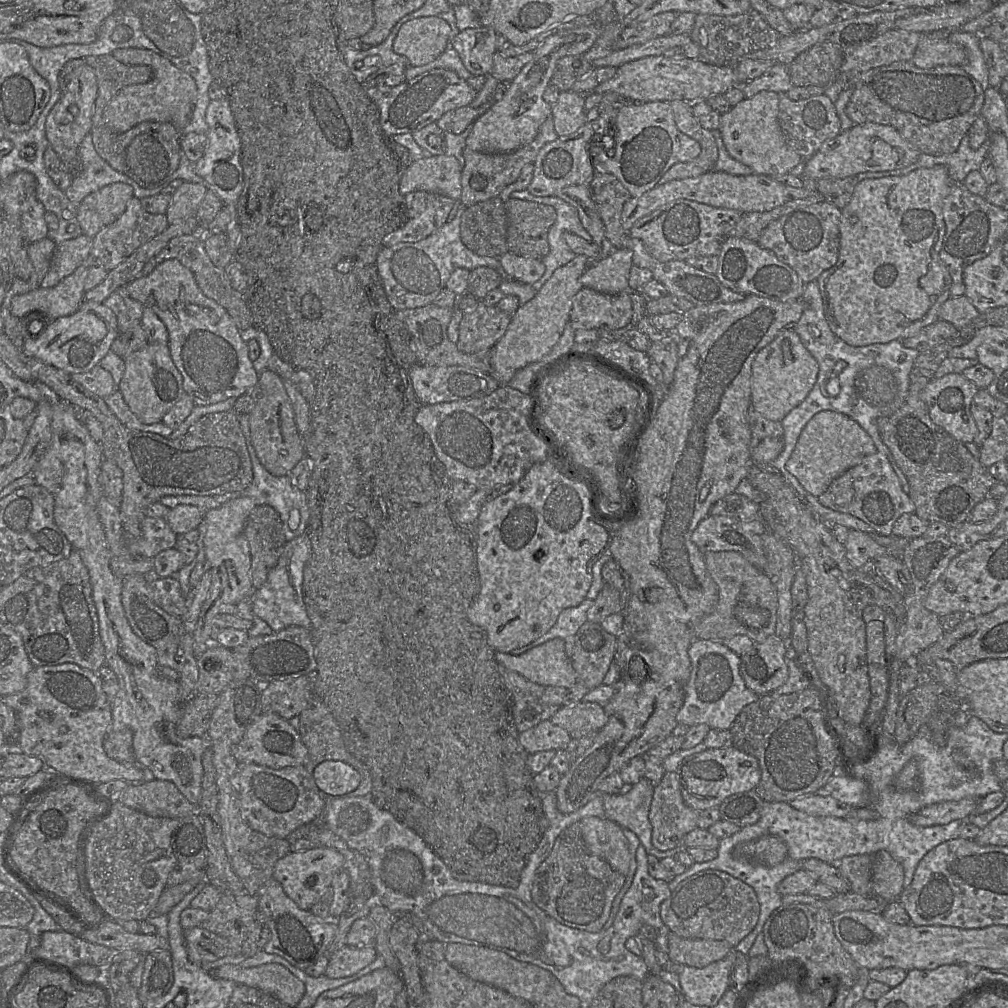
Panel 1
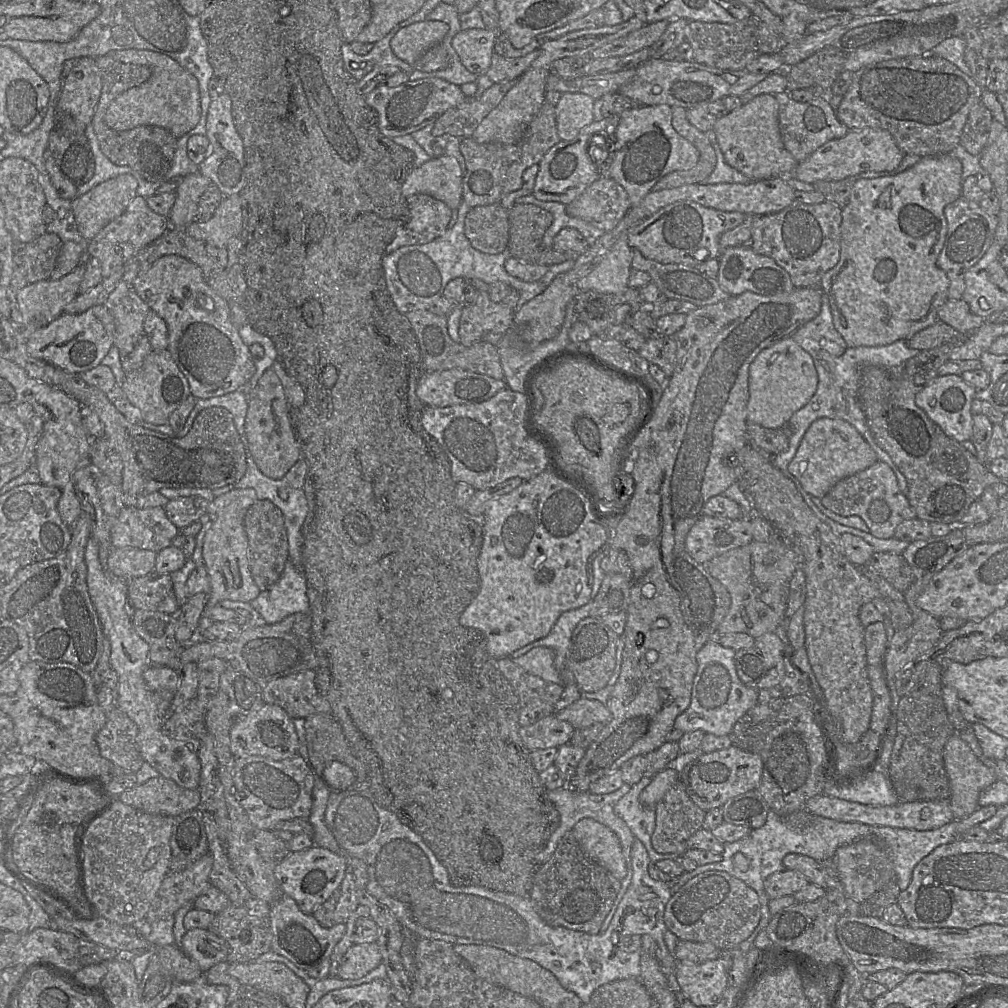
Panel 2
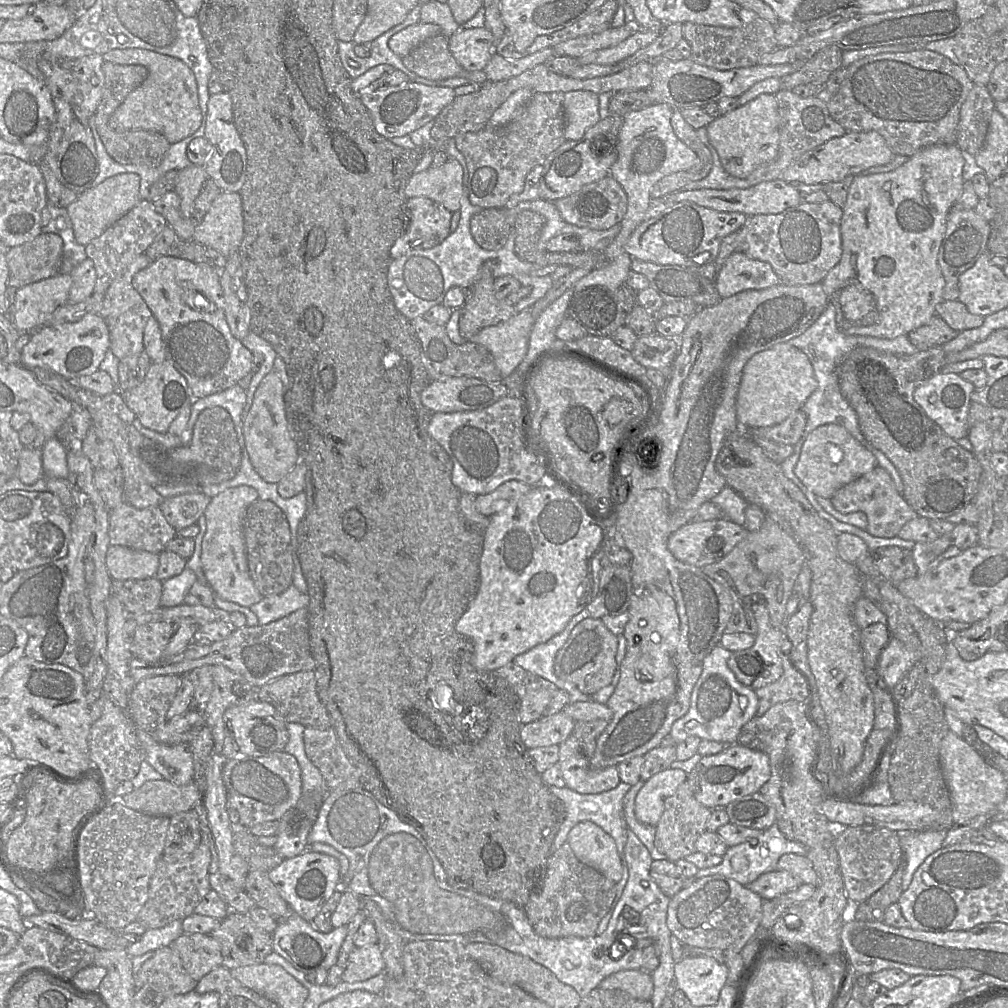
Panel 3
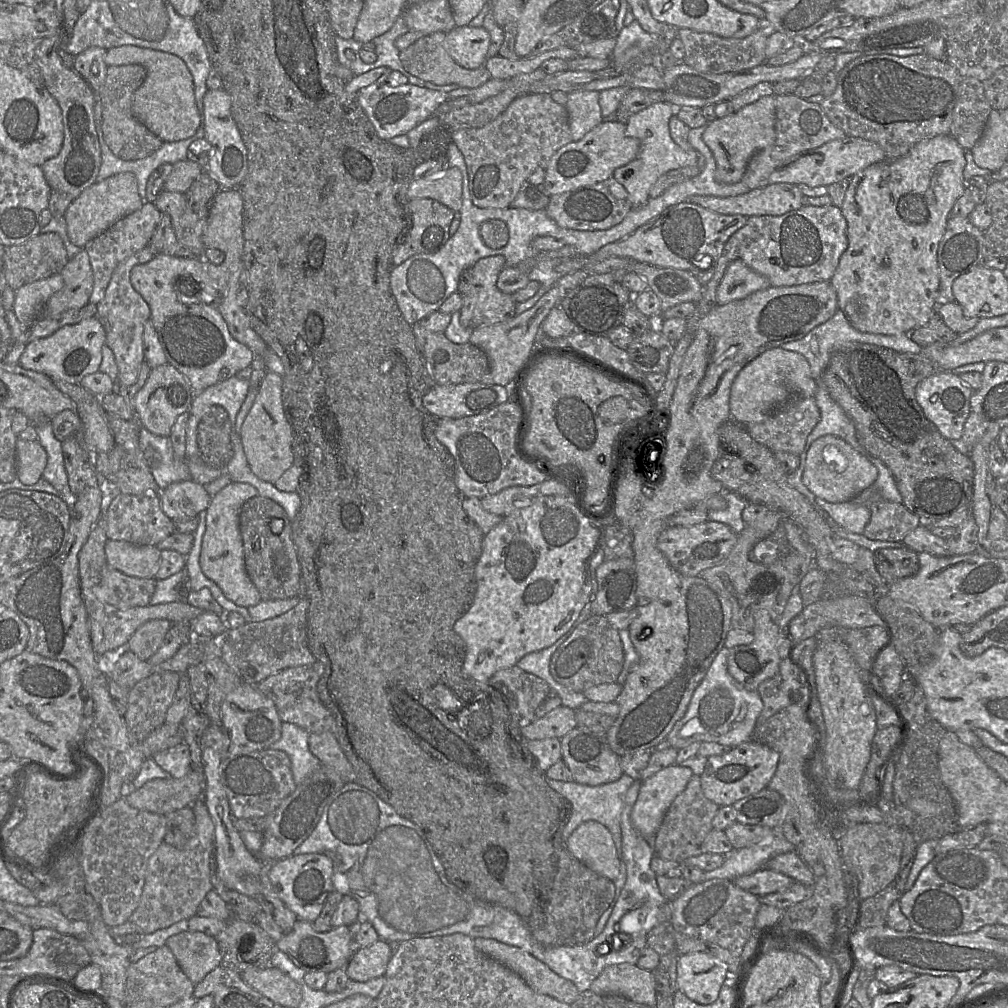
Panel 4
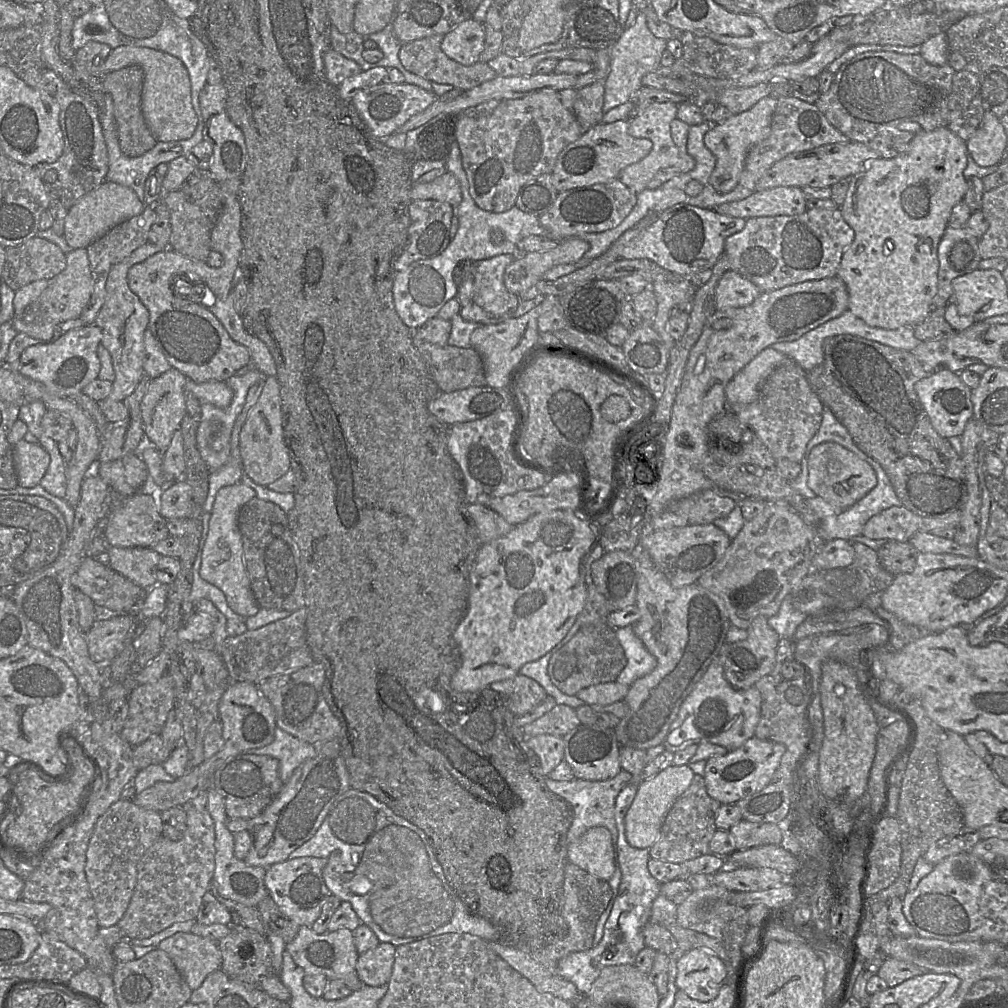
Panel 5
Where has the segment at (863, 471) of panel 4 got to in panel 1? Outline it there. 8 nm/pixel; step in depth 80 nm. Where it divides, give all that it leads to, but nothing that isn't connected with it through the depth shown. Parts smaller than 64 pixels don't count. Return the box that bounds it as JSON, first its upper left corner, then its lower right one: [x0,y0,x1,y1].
[785,411,877,497]

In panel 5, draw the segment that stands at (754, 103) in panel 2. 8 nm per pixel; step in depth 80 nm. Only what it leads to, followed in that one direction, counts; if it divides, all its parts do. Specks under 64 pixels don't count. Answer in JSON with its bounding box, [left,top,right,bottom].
[704,95,777,193]

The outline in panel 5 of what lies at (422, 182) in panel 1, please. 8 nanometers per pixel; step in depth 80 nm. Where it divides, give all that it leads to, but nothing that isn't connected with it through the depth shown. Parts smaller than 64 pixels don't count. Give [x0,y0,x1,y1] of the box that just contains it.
[411,171,462,208]

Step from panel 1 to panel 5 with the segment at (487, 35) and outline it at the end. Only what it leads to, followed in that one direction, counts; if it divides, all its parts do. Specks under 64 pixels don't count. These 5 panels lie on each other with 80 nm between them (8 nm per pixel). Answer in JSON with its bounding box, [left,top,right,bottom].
[441,17,484,66]

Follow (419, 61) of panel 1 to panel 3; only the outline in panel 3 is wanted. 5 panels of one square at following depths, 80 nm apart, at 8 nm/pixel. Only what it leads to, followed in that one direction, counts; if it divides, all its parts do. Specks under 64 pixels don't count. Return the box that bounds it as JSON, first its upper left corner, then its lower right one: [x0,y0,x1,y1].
[389,22,439,57]

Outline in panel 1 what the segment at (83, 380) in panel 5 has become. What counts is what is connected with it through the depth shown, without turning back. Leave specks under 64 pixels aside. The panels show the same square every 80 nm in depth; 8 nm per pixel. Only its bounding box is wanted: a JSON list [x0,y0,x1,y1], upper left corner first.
[24,301,119,374]

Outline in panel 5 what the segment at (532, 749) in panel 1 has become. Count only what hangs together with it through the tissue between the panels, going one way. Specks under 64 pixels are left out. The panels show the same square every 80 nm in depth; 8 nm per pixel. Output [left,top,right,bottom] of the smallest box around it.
[522,704,580,737]

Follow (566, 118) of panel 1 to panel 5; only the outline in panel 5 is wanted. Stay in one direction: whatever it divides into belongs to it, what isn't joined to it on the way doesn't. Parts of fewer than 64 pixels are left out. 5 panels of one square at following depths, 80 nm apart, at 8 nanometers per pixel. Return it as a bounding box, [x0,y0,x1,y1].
[573,80,604,132]

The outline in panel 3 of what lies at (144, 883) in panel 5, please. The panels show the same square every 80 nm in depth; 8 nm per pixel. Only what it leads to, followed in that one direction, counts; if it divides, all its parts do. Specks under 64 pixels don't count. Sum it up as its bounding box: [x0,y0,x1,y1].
[136,841,212,929]

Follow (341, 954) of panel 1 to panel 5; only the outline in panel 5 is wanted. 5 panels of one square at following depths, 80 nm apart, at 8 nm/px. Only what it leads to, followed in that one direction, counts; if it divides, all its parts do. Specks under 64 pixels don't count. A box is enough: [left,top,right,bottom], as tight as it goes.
[356,942,396,986]

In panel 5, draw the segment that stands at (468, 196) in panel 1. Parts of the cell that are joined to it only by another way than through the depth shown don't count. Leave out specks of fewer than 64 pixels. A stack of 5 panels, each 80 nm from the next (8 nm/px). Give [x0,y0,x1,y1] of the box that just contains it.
[455,90,582,213]

